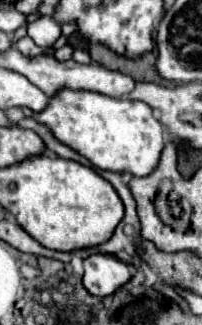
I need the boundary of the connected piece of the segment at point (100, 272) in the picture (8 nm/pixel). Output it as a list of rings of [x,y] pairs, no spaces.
[[[93,254],[85,262],[83,284],[93,296],[111,296],[133,278],[133,270],[117,256]]]

